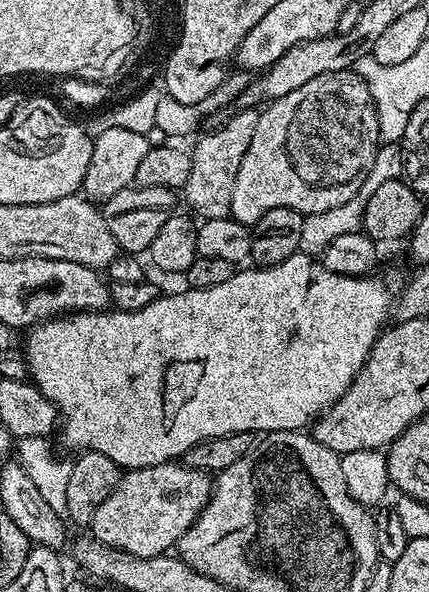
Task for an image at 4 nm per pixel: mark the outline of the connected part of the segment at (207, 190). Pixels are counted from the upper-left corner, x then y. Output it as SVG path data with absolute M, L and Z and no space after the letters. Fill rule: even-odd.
M240 108L235 112L237 114L230 115L217 130L212 130L209 134L201 133L195 139L195 141L197 140L196 147L191 147L190 150L192 155L190 176L184 185L182 198L184 197L188 201L188 206L193 211L188 210L193 215L201 214L200 218L204 220L229 217L234 180L238 176L242 156L246 152L246 148L250 148L254 128L258 128L260 116L255 109Z

